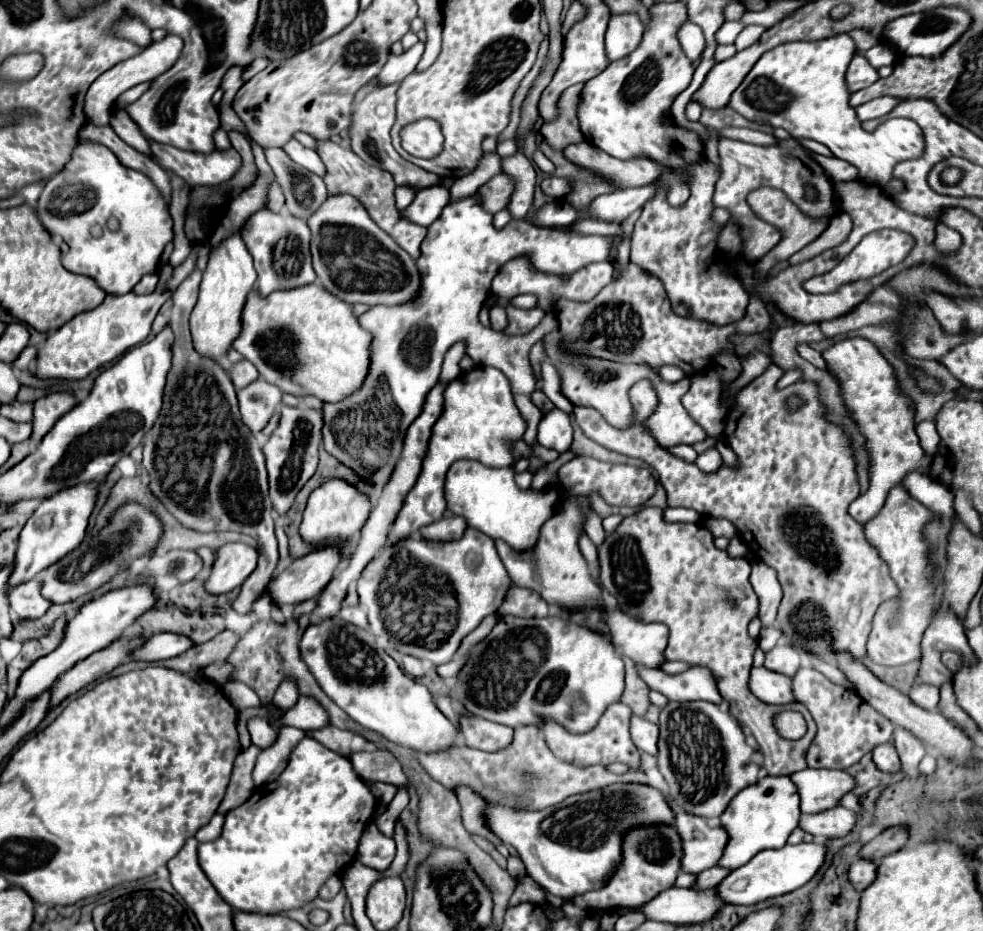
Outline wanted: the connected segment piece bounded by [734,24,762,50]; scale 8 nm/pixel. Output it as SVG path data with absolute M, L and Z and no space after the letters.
M746 26L738 36L736 36L736 42L734 42L734 46L738 48L738 50L744 50L746 46L750 46L750 44L754 44L754 40L758 40L758 36L762 34L762 28L760 26Z

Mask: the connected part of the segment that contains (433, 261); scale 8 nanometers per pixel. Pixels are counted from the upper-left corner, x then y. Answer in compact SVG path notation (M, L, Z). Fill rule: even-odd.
M474 196L448 204L438 220L430 224L422 242L422 254L416 260L420 272L420 290L416 298L398 306L372 306L358 316L360 326L372 334L368 376L348 398L322 404L324 450L354 470L364 482L384 488L402 456L408 426L418 418L426 394L438 382L444 354L458 340L466 340L466 350L476 364L490 364L506 374L516 406L528 422L524 440L528 444L536 442L536 428L542 412L530 400L530 394L536 390L536 378L528 354L538 340L558 328L556 316L546 314L536 328L522 336L508 336L484 328L478 322L478 312L488 298L490 282L500 266L514 256L528 256L542 272L570 274L586 264L610 260L610 252L618 248L622 240L624 236L582 236L562 228L534 228L526 220L512 220L502 230L496 230L492 226L492 214L482 210ZM410 336L418 336L418 352L412 362L404 356L404 344Z

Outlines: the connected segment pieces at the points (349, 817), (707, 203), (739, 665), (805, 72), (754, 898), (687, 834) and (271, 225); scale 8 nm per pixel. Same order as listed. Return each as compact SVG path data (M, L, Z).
M304 736L292 750L286 770L274 782L258 786L250 800L226 814L220 838L198 846L198 860L218 894L222 894L234 910L284 914L310 904L318 898L320 888L330 876L340 876L344 872L356 858L362 832L366 824L372 822L374 814L376 796L354 772L350 760L322 748L314 738Z
M704 160L690 170L692 194L682 206L670 206L662 192L656 200L650 200L636 220L630 260L662 280L676 314L704 318L712 324L728 324L744 316L748 294L738 280L722 272L708 272L708 262L714 260L712 256L716 254L718 228L710 224L710 212L714 208L712 194L718 176L714 164Z
M644 506L640 512L626 516L614 534L606 536L606 542L598 548L600 554L600 578L602 588L612 594L622 608L622 612L630 616L638 616L642 622L662 622L670 628L670 644L666 648L666 660L682 660L690 668L702 666L710 668L720 696L728 702L730 714L738 720L738 724L756 738L758 748L764 756L764 770L768 776L788 776L806 768L806 752L816 734L816 724L810 712L798 704L790 702L786 708L800 712L808 724L806 734L800 740L786 740L778 734L774 726L774 716L780 712L778 706L762 704L750 696L746 688L746 680L752 668L752 656L756 652L756 640L748 634L748 622L758 614L758 596L750 584L750 564L746 558L730 558L724 550L714 546L714 536L700 524L682 524L682 522L666 522L664 510L656 506Z
M836 34L830 38L814 40L814 42L786 42L770 52L766 52L754 68L746 74L742 84L736 88L736 92L730 96L730 106L740 112L742 116L768 124L772 128L784 128L788 130L794 138L810 138L816 142L822 142L824 146L830 148L830 152L836 158L842 158L850 164L854 164L860 170L862 180L870 180L874 184L886 184L892 178L892 168L900 160L908 158L918 158L924 152L924 138L922 130L916 122L906 120L906 118L892 118L888 124L880 124L874 132L866 132L850 106L850 92L846 88L846 68L856 52L856 46L848 34Z
M816 842L798 844L798 846L786 844L780 850L764 850L756 854L748 864L732 870L716 886L716 894L724 904L734 904L734 906L752 906L762 900L788 894L800 888L802 884L806 884L818 872L818 868L824 862L824 856L826 856L824 844L816 844Z
M676 814L676 830L682 840L682 870L698 874L718 862L722 848L726 846L726 832L720 826L710 828L706 820Z
M262 208L248 218L244 236L246 246L254 258L254 268L258 272L256 286L262 296L270 294L274 288L296 288L316 282L316 272L312 268L310 256L310 228L302 218Z

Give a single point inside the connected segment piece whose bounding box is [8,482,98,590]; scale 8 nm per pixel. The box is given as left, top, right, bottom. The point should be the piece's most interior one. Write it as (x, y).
(58, 526)

